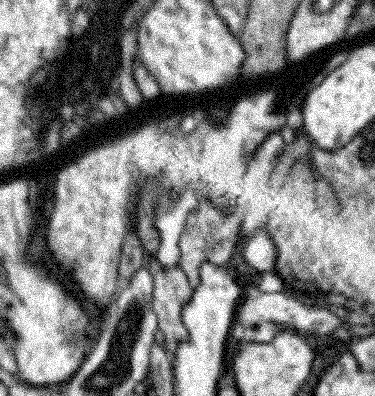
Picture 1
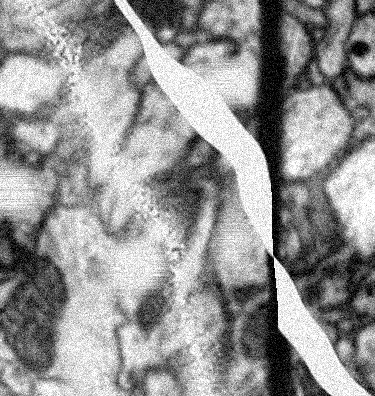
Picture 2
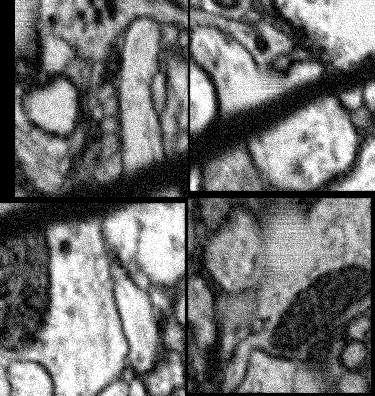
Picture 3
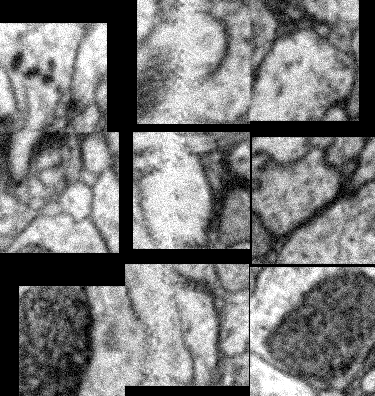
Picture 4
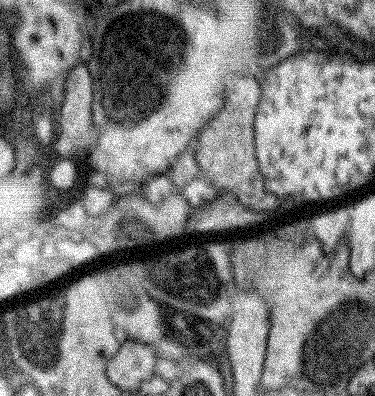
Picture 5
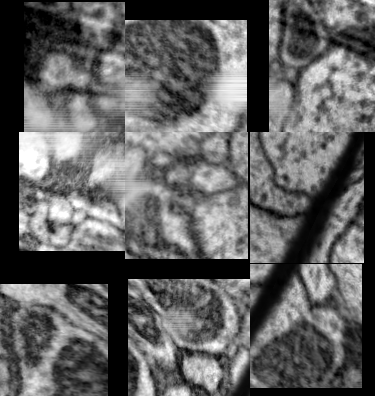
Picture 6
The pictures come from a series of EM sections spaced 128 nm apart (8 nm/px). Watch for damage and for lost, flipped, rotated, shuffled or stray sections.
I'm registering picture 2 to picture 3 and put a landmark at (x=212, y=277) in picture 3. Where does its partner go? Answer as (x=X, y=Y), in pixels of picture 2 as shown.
(x=220, y=301)

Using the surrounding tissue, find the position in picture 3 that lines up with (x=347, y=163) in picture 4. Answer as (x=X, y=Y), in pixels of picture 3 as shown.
(x=345, y=133)

